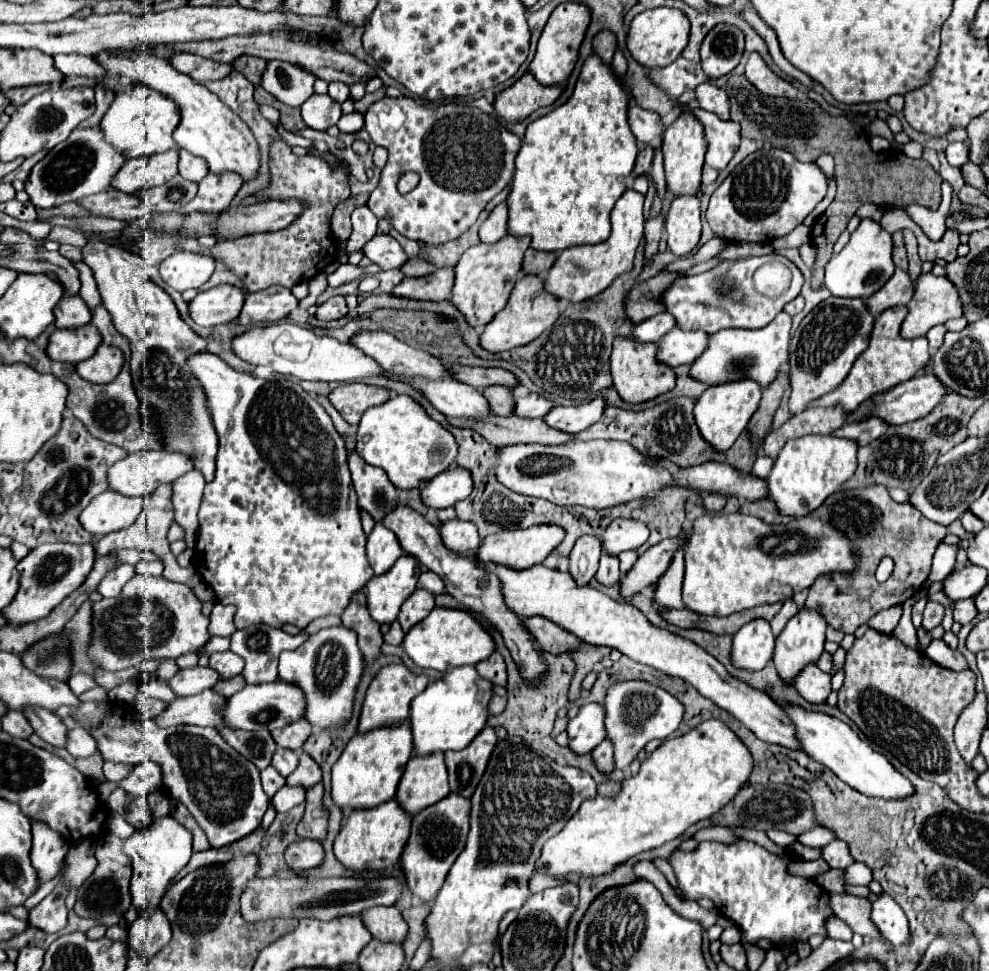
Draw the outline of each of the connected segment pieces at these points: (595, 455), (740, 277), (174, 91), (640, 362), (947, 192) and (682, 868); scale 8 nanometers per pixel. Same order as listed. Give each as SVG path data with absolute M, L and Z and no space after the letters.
M567 441L563 445L509 445L499 451L495 467L499 483L527 497L547 499L559 507L581 505L591 509L609 509L633 499L641 499L667 483L687 485L701 493L735 495L741 499L767 497L767 483L753 475L741 475L737 469L707 461L697 467L679 469L669 459L649 459L625 441Z
M777 255L777 259L781 259L791 269L793 277L791 277L791 287L785 291L785 295L779 295L775 299L753 293L751 277L757 269L757 259L747 257L747 259L737 259L737 261L721 261L713 269L693 275L693 277L679 277L663 293L663 297L659 301L665 305L665 311L675 317L679 329L689 329L689 331L701 329L701 331L713 335L719 329L731 329L731 327L737 327L737 329L767 327L767 323L771 323L775 319L775 315L783 311L785 303L793 301L801 293L801 285L803 285L801 271L789 259L779 257L779 255Z
M103 51L97 55L97 59L107 69L107 79L103 79L101 83L109 91L127 91L131 83L143 83L155 91L161 91L169 99L175 99L175 103L181 109L181 123L177 125L173 139L179 145L179 149L185 149L195 157L203 157L213 175L233 171L241 175L243 183L257 177L259 167L261 167L257 141L251 129L241 121L241 117L233 113L225 103L221 103L221 99L215 93L195 83L187 75L175 71L175 67L169 61L153 53L121 57L121 55L113 55L113 51Z
M617 337L613 341L611 377L613 377L613 387L617 389L619 397L625 403L631 403L631 405L645 403L645 401L651 401L675 387L673 369L657 363L655 355L657 355L655 343L637 343L635 339L625 339L625 337Z
M943 181L941 184L941 207L931 211L931 209L925 209L925 207L919 207L919 205L909 205L909 207L903 207L903 211L923 229L923 233L931 239L931 241L939 241L945 233L945 217L949 215L949 203L951 203L951 185L947 181Z
M739 839L733 845L703 841L691 853L675 851L669 863L675 869L679 887L683 889L685 897L693 901L701 897L711 899L715 903L715 909L743 931L741 935L743 945L757 945L761 939L771 939L773 943L799 941L799 939L807 941L811 935L825 935L825 921L827 917L833 915L829 907L829 893L825 889L817 887L811 879L789 875L785 857L773 855L767 849L759 847L757 843L751 843L745 839Z

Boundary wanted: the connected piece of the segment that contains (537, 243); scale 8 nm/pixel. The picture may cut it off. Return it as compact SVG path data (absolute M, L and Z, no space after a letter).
M591 55L569 101L529 123L515 157L515 175L507 197L509 235L529 235L533 249L551 253L609 239L609 213L625 193L625 181L639 153L627 123L629 97L611 67Z

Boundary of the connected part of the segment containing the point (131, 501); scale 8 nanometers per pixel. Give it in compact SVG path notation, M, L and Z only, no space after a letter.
M105 491L97 495L79 515L81 527L93 537L103 537L107 533L119 531L135 523L143 507L143 497L123 497L115 491Z

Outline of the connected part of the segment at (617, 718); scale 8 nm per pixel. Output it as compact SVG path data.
M631 679L631 681L617 681L607 689L605 701L605 723L607 723L607 741L615 747L615 767L627 769L629 763L637 757L637 753L651 741L651 739L667 739L673 735L683 719L683 705L661 687L653 687L647 681Z

